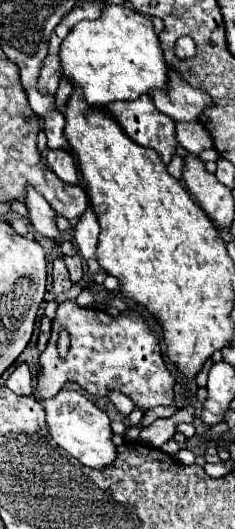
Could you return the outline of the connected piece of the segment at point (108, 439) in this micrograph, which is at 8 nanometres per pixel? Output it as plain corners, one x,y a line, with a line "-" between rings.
61,390
57,396
43,400
43,408
47,412
49,434
61,448
65,448
73,458
77,458
81,464
85,464
93,470
111,468
111,464
115,462
115,456
117,456
111,420
103,410
97,408
97,404
91,398
87,398
81,392

